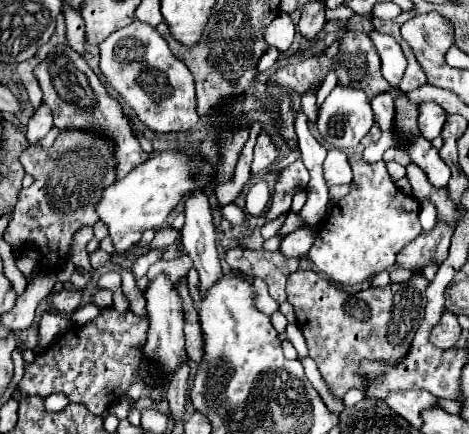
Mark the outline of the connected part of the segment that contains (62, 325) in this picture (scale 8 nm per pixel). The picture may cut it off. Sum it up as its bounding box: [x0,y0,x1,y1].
[39,313,69,347]

